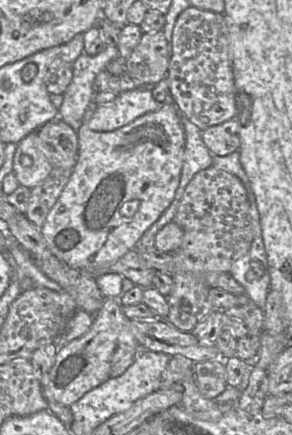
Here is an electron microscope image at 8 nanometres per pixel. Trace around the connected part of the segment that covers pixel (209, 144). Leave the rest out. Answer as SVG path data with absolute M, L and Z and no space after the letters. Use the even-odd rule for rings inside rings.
M235 118L211 126L203 130L202 140L213 156L228 156L238 152L241 144L240 124Z

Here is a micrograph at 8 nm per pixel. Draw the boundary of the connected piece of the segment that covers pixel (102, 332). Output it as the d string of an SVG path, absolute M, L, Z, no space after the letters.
M105 298L103 307L94 315L90 330L80 338L59 347L55 363L50 371L41 377L43 391L48 389L54 400L71 406L90 390L110 378L113 366L122 358L136 357L142 350L130 329L130 319L123 313L117 299Z

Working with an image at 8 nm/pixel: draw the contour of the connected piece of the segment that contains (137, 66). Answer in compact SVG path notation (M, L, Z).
M162 30L143 33L131 55L125 59L126 73L140 86L154 86L166 79L170 55Z

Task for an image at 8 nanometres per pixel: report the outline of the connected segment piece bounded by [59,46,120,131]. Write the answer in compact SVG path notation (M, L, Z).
M108 46L101 53L80 55L73 63L73 78L64 92L59 118L78 131L89 104L95 99L94 81L114 60L120 58L117 47Z

